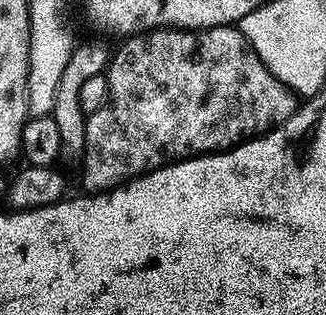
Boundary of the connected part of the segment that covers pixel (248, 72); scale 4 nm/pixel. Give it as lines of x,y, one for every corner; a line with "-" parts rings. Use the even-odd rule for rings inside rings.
239,26
205,27
203,31
182,31
179,29
157,29
154,31
142,31
138,35
129,35
123,40
124,43
111,56
106,68
108,76
108,104
98,113
87,116
86,145
82,156
84,163
84,187
88,193
103,193
115,191
117,187
137,179
139,175
145,175
155,167
162,167
165,163
182,159
194,159
197,155
210,155
217,151
230,151
239,143
247,139
255,139
271,131
274,127
283,125
286,120
296,112
298,96
285,83
278,81
270,69
254,53
254,49
248,44
248,38
240,31

